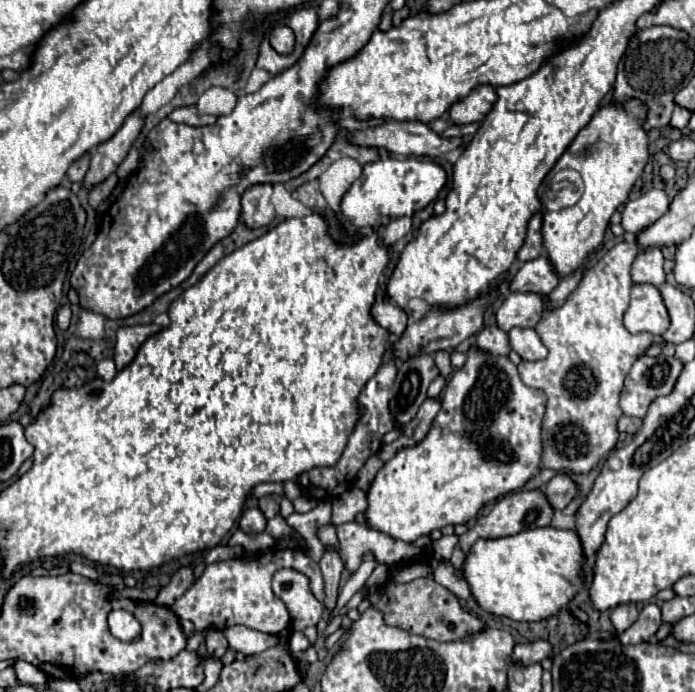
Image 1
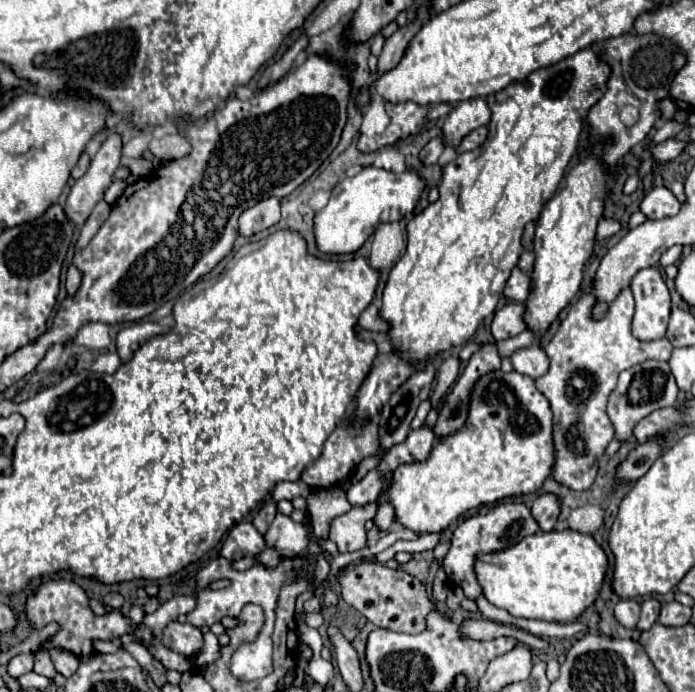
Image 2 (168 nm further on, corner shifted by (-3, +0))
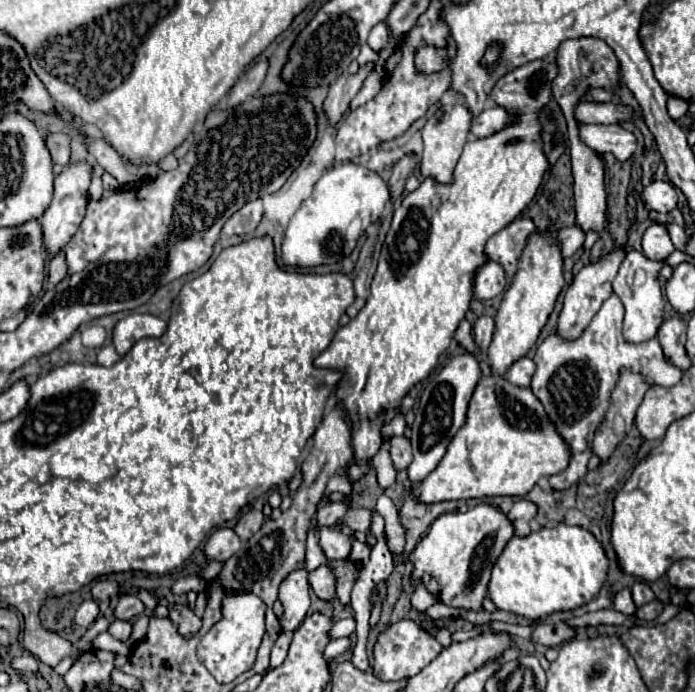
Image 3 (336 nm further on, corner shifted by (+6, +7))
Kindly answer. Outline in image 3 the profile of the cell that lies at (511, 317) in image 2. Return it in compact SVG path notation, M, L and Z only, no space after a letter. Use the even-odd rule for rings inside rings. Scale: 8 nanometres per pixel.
M480 316L476 320L476 324L474 324L474 340L482 350L486 350L490 346L494 330L496 330L496 322L494 322L492 316Z

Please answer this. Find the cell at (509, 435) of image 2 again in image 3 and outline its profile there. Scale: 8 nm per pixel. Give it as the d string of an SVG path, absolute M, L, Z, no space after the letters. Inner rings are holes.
M498 374L482 376L470 406L466 424L456 432L440 464L418 482L420 504L444 500L520 496L524 498L542 476L562 472L570 462L568 446L556 434L544 406L530 388L520 388Z

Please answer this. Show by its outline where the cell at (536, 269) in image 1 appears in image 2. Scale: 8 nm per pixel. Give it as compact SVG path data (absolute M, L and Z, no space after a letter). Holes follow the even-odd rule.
M519 267L513 269L513 273L509 275L507 283L505 283L505 289L503 289L503 295L509 299L509 301L525 301L527 295L531 291L531 279L527 273L523 273Z

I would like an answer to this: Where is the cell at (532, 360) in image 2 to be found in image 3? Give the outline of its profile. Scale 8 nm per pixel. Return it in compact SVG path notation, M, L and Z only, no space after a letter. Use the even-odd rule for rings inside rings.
M522 356L508 368L506 378L516 386L530 386L530 378L532 378L534 370L536 370L534 360L528 356Z

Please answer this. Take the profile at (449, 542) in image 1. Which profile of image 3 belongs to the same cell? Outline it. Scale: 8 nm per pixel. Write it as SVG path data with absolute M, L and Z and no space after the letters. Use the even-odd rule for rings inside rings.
M420 584L414 588L414 594L412 594L412 606L420 612L424 612L426 608L434 606L436 604L436 596L430 594L430 590L426 588L426 584Z

